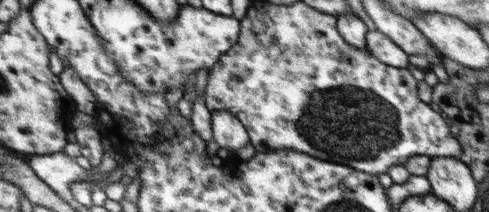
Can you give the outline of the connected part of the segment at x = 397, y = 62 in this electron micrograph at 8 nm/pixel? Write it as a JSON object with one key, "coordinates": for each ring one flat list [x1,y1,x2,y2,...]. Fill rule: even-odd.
{"coordinates":[[375,31,366,33,366,50,377,60,396,68,409,68,409,55,386,34]]}

